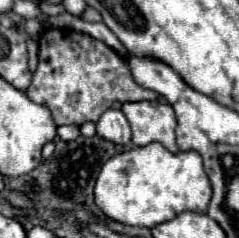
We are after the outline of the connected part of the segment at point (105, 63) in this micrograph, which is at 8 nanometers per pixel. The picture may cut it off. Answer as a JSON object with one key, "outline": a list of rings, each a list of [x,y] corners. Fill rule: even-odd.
{"outline":[[[49,28],[39,40],[39,68],[27,88],[27,96],[49,108],[55,124],[97,122],[113,102],[159,100],[159,94],[133,82],[123,58],[105,42],[69,28]]]}

